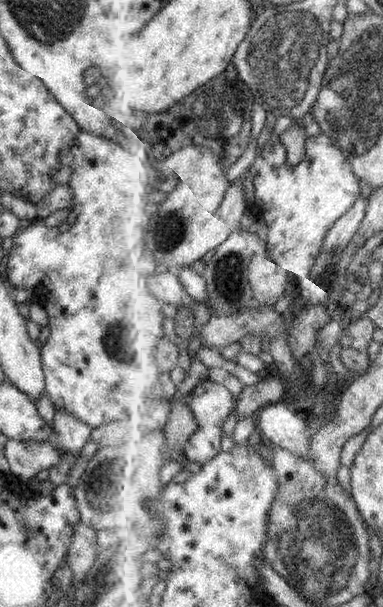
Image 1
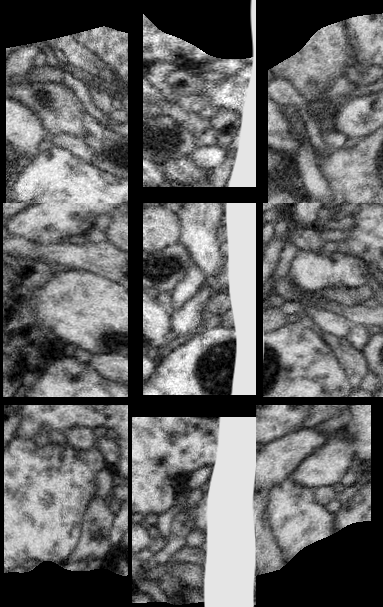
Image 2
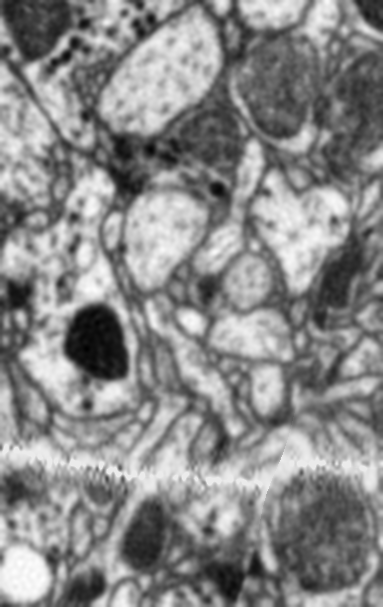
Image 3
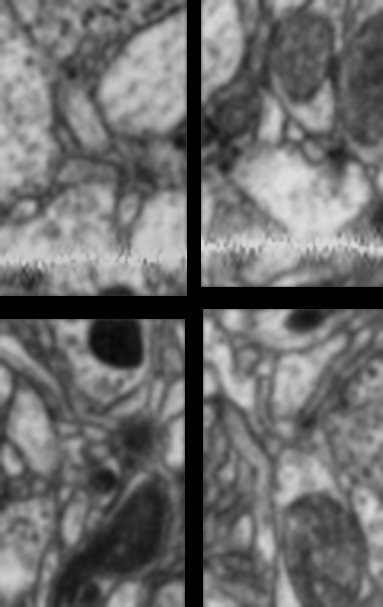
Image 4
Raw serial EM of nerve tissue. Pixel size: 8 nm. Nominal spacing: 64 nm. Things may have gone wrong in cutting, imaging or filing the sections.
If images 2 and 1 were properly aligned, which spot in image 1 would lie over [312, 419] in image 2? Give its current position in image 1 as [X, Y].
[56, 401]

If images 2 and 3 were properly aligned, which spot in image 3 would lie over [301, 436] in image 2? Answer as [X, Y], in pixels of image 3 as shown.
[8, 384]

